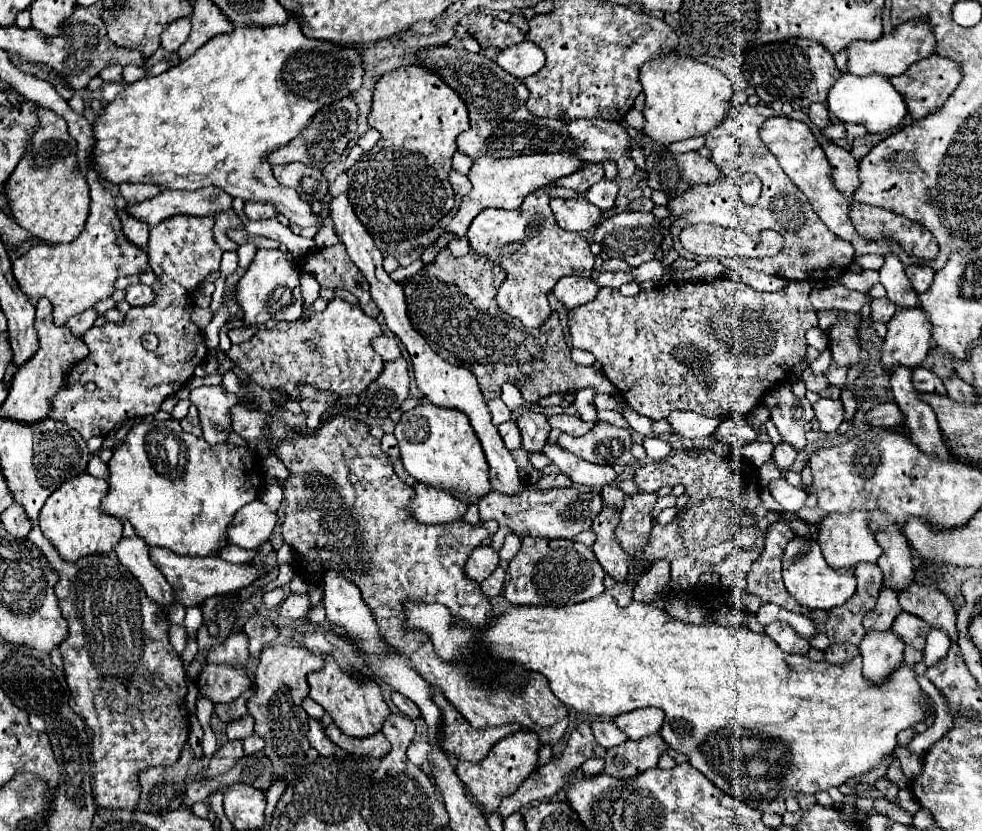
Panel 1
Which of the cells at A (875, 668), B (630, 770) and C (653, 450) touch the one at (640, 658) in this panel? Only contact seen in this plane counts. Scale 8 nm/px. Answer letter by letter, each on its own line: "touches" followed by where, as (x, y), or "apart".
A: touches (872, 680)
B: touches (664, 740)
C: apart

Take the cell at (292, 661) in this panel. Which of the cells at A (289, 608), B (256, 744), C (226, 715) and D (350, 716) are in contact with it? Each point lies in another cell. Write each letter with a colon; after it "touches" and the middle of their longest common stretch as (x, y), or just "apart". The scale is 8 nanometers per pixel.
A: apart
B: touches (261, 738)
C: touches (247, 706)
D: touches (308, 674)

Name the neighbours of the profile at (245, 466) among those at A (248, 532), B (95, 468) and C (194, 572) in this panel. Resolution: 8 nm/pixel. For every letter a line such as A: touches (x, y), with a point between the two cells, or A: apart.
A: touches (233, 517)
B: touches (107, 470)
C: touches (180, 554)

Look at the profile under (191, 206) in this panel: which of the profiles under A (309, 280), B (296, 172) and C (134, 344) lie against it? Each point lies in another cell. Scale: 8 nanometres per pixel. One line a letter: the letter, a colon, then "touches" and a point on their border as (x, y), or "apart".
A: apart
B: apart
C: touches (179, 215)

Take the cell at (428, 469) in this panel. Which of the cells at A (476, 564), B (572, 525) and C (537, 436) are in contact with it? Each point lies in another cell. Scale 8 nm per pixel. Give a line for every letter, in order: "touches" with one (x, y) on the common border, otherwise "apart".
A: apart
B: touches (482, 496)
C: apart

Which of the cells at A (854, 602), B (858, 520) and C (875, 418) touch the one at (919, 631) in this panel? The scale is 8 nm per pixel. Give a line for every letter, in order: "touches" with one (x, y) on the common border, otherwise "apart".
A: apart
B: apart
C: apart

